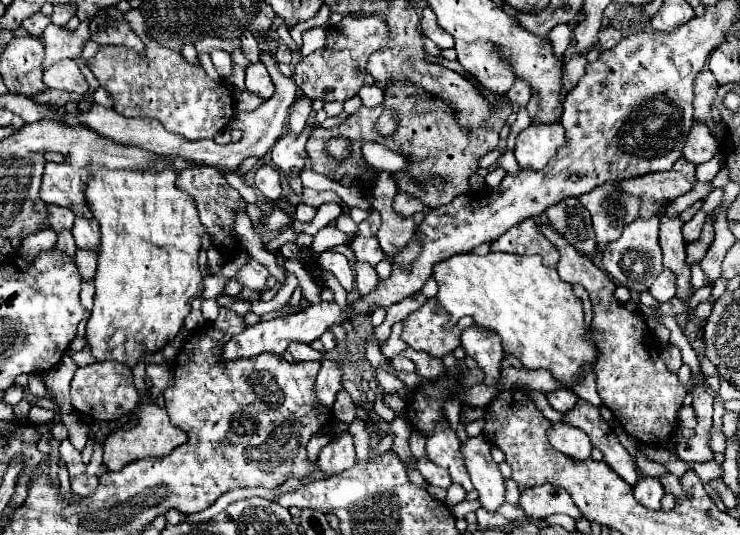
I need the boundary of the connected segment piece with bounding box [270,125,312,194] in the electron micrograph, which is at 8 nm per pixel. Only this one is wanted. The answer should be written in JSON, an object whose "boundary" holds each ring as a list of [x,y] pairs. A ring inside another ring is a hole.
{"boundary":[[[306,125],[306,129],[302,129],[302,133],[290,133],[290,131],[288,131],[286,135],[282,135],[282,137],[276,141],[276,145],[272,147],[272,153],[270,153],[274,165],[276,165],[280,171],[286,173],[289,184],[296,194],[302,192],[303,185],[300,176],[294,177],[290,175],[290,171],[292,171],[294,167],[298,167],[298,169],[304,167],[304,159],[302,159],[302,157],[306,155],[306,153],[304,153],[304,145],[306,145],[310,133],[312,133],[312,127],[308,127],[308,125]]]}

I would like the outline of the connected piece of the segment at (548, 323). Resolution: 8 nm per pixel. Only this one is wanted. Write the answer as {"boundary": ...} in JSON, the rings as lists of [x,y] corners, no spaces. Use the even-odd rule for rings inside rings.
{"boundary":[[[462,253],[454,255],[434,267],[432,275],[438,283],[438,303],[450,313],[452,323],[470,315],[482,329],[490,329],[500,335],[506,355],[520,361],[522,369],[546,369],[562,387],[572,389],[586,373],[586,365],[594,365],[598,359],[594,329],[584,321],[582,301],[574,295],[572,285],[564,283],[556,269],[548,269],[538,255],[510,255],[510,253],[488,253],[484,257]]]}

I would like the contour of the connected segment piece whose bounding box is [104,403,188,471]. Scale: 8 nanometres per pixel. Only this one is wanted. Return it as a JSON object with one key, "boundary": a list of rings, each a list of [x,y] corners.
{"boundary":[[[146,403],[146,405],[138,407],[136,415],[140,421],[138,427],[130,429],[130,431],[116,429],[106,437],[106,441],[104,441],[104,465],[108,467],[108,471],[118,471],[124,465],[138,461],[138,459],[144,459],[144,457],[164,457],[172,449],[176,449],[178,445],[186,443],[186,439],[188,439],[188,435],[182,429],[178,429],[170,423],[164,407],[158,407],[154,403]]]}

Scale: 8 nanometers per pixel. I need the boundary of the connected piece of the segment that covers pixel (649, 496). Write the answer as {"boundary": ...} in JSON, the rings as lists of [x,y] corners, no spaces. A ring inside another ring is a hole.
{"boundary":[[[656,477],[640,479],[634,487],[634,497],[646,507],[646,509],[660,509],[660,499],[664,495],[664,487]]]}

